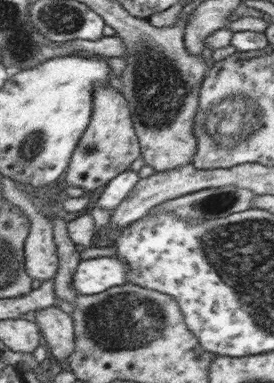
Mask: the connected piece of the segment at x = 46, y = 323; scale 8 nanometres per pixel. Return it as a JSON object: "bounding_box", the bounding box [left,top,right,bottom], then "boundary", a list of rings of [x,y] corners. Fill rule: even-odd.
{"bounding_box":[35,304,75,363],"boundary":[[[53,304],[47,308],[36,310],[35,322],[55,360],[59,363],[67,360],[75,349],[72,316],[60,309],[57,304]]]}

